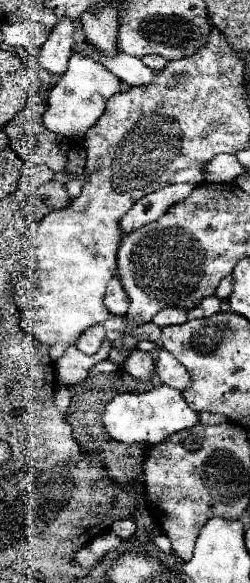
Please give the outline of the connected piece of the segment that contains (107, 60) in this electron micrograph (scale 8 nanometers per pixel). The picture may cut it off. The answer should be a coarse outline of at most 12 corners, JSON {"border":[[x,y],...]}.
{"border":[[82,41],[74,53],[102,63],[126,85],[146,85],[154,79],[138,57],[104,55]]}

